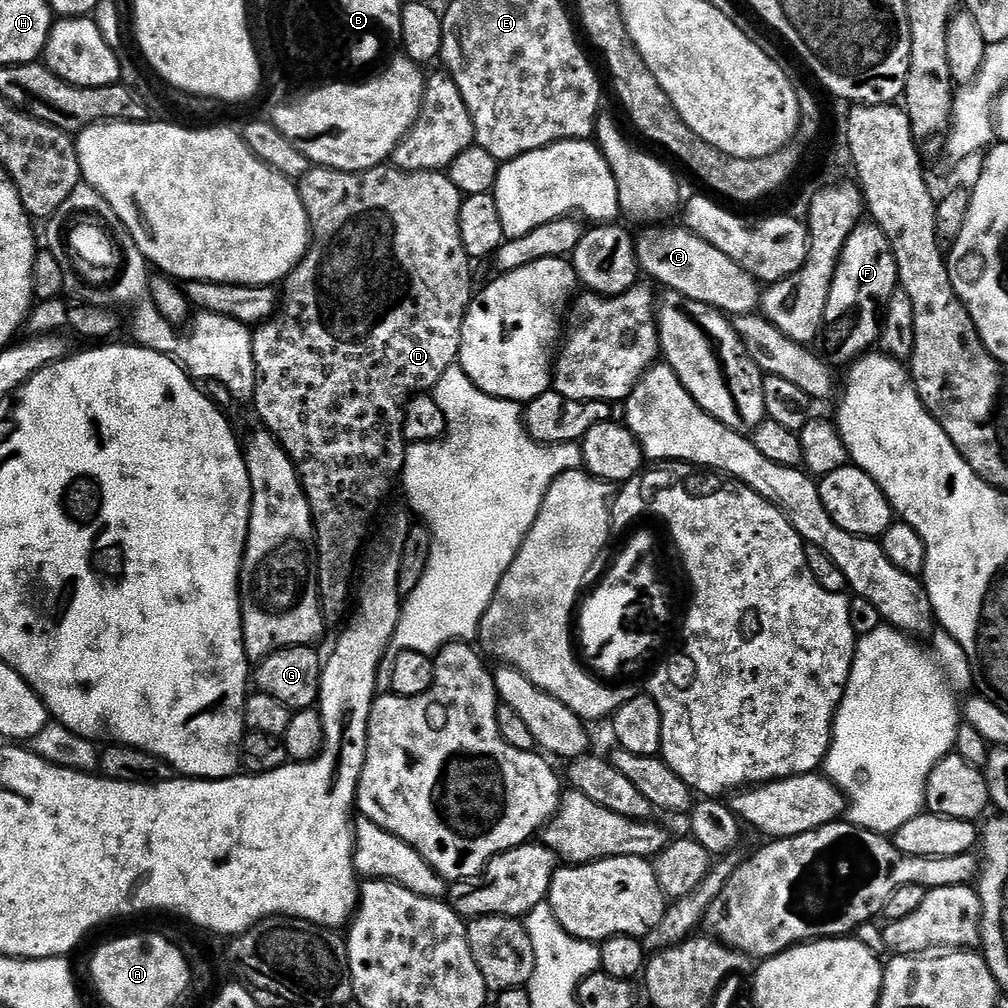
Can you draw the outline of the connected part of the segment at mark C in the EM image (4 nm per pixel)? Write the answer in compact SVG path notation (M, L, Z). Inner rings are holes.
M648 226L641 231L644 233L636 236L636 257L645 277L653 276L658 283L672 288L668 290L685 296L689 302L708 304L724 314L732 312L733 317L755 313L761 307L762 288L756 277L687 228L668 227L672 226Z

